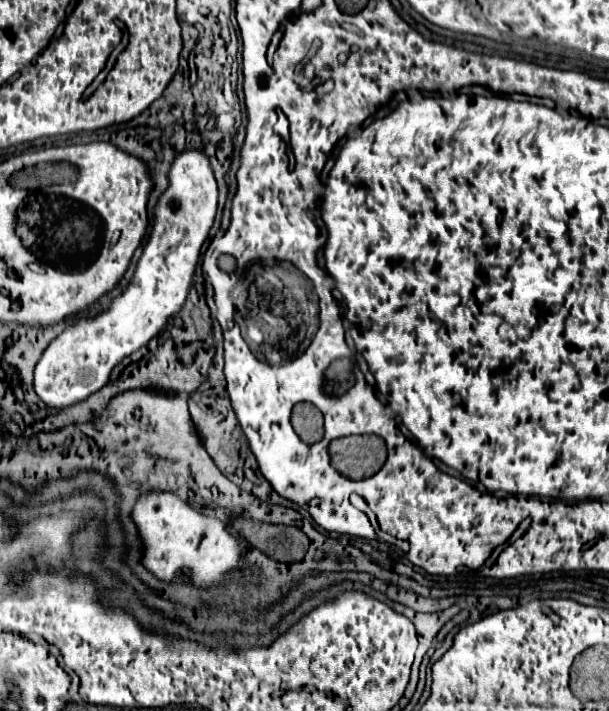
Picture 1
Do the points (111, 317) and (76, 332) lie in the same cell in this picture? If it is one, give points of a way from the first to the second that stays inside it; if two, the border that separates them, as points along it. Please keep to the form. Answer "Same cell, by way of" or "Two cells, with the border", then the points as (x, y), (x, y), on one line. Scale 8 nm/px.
Same cell, by way of (93, 324)

